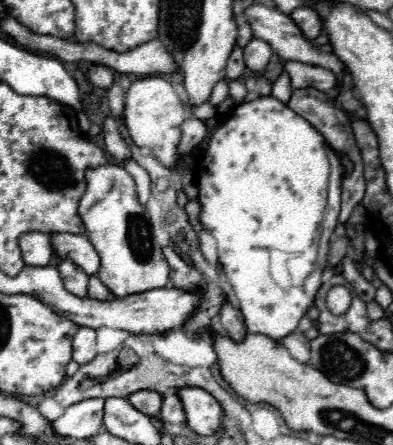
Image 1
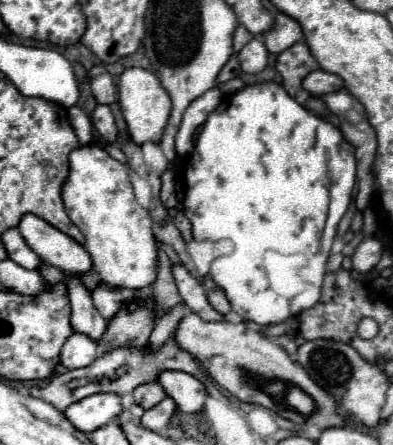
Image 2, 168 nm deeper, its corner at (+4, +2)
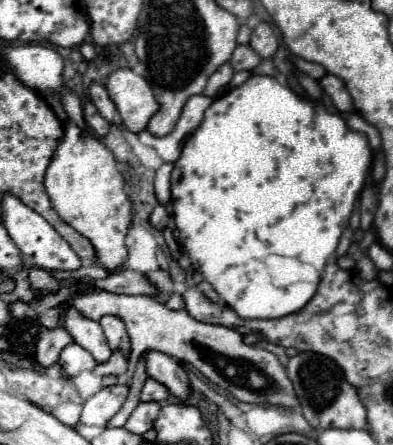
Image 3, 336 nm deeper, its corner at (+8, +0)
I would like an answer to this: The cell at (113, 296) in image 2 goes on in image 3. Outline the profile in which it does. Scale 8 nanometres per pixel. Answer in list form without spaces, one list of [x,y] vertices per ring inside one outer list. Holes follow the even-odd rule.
[[[104,316],[100,320],[100,326],[104,330],[104,336],[106,336],[110,348],[122,352],[122,356],[128,358],[130,356],[130,340],[128,340],[128,334],[126,334],[124,322],[116,316]]]

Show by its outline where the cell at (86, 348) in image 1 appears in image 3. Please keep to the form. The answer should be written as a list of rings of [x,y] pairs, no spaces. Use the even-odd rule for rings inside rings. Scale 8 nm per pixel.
[[[68,344],[62,350],[58,362],[70,378],[78,376],[84,370],[94,370],[94,366],[96,366],[96,360],[92,358],[92,354],[88,350],[84,350],[82,346],[78,346],[78,344]]]

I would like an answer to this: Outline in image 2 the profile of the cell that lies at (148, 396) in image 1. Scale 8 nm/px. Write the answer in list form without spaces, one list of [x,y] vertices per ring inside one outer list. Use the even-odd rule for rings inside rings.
[[[148,382],[148,384],[138,386],[132,392],[132,396],[134,396],[136,404],[140,404],[144,410],[148,410],[148,408],[154,408],[166,396],[166,392],[158,382]]]

